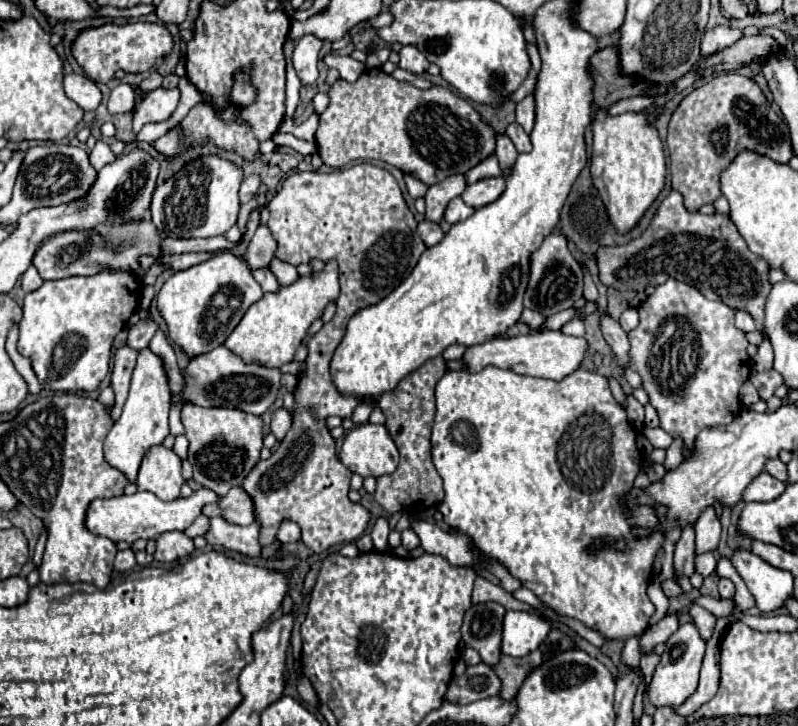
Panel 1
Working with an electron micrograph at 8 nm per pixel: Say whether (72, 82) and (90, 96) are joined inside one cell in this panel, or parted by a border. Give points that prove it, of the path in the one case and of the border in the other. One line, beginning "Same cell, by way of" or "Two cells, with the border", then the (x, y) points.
Same cell, by way of (85, 98)

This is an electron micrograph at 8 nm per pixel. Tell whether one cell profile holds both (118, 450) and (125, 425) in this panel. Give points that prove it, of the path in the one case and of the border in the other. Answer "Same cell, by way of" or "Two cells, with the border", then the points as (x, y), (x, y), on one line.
Same cell, by way of (123, 438)

